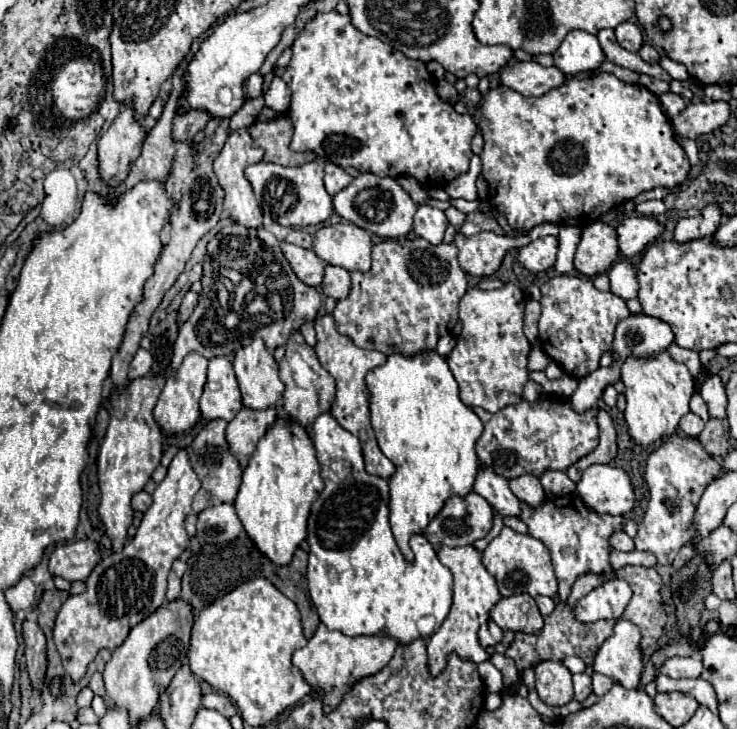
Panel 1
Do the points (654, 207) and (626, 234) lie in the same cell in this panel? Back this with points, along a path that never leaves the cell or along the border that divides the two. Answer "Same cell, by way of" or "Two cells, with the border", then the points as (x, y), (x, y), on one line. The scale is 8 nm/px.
Two cells, with the border (634, 213), (637, 213), (641, 216), (647, 216), (647, 218), (659, 218)

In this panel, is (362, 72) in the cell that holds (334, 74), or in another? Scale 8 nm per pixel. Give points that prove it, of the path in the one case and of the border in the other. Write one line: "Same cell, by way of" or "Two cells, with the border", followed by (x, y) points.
Same cell, by way of (345, 62), (355, 77)

